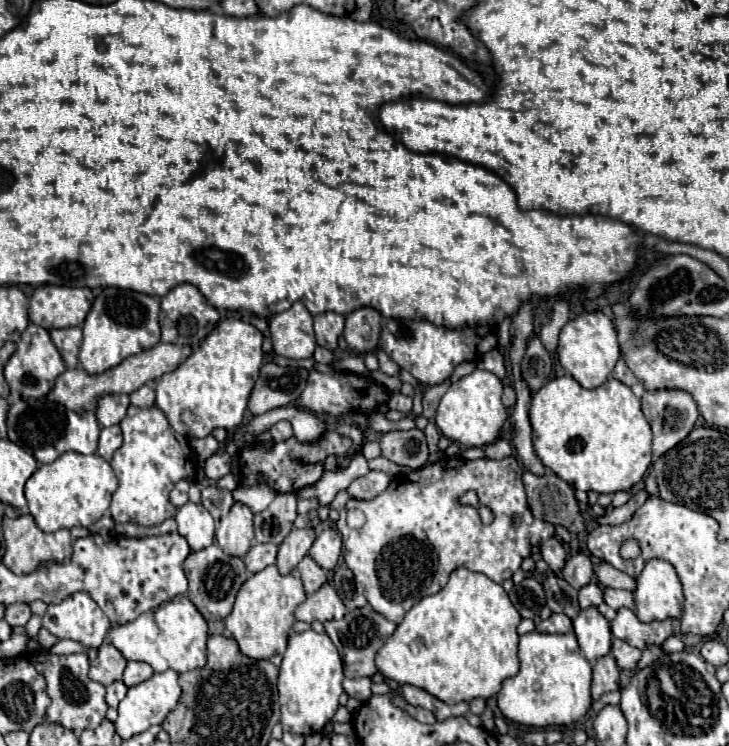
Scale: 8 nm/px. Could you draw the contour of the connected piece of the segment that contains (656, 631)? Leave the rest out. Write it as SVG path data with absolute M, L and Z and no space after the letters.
M620 608L616 618L610 624L612 634L640 650L648 648L650 644L660 644L664 636L664 624L654 620L650 624L644 624L636 618L636 614L630 608Z

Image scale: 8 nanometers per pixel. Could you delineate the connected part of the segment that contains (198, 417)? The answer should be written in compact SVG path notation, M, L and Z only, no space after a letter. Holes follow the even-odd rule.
M226 318L220 326L204 338L198 350L180 364L174 372L160 376L154 382L156 406L162 408L170 420L170 426L182 436L208 436L218 426L236 428L242 424L248 396L254 388L262 366L262 332L240 318ZM182 420L192 420L184 424Z

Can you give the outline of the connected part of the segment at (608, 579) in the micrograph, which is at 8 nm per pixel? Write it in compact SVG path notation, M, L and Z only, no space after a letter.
M600 562L600 566L596 568L596 576L600 580L600 584L608 586L608 588L620 588L620 590L634 590L636 580L624 572L620 572L618 568L614 568L608 562Z

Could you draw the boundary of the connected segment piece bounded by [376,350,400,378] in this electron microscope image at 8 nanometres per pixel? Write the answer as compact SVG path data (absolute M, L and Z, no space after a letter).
M376 350L376 356L378 356L378 362L380 362L380 370L388 376L394 376L398 378L398 372L400 372L400 366L396 362L390 360L390 356L386 356L386 352L382 350Z

